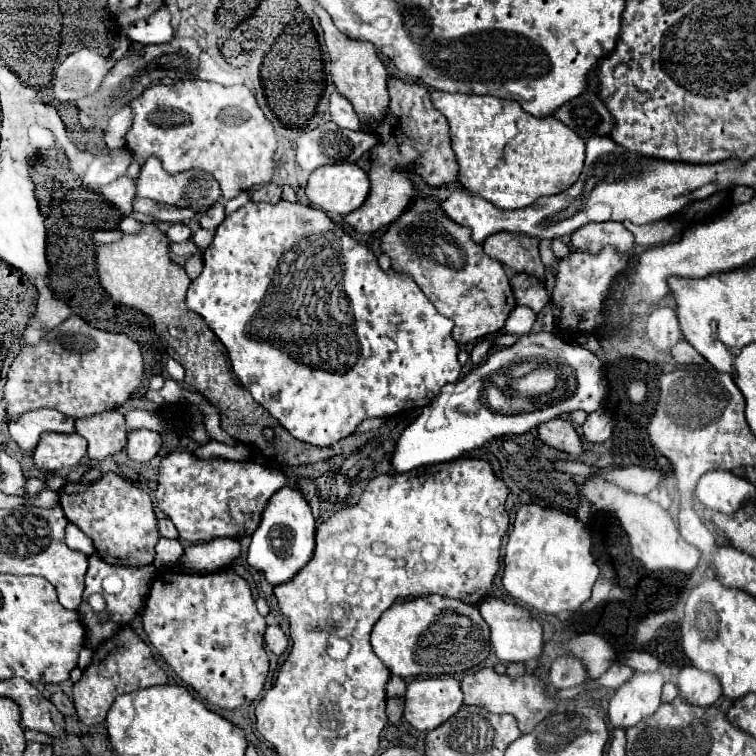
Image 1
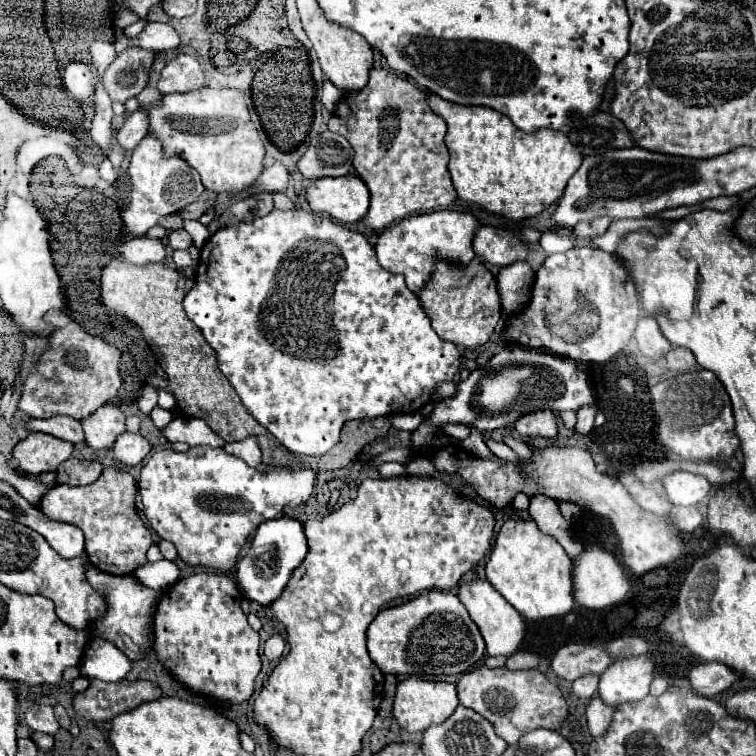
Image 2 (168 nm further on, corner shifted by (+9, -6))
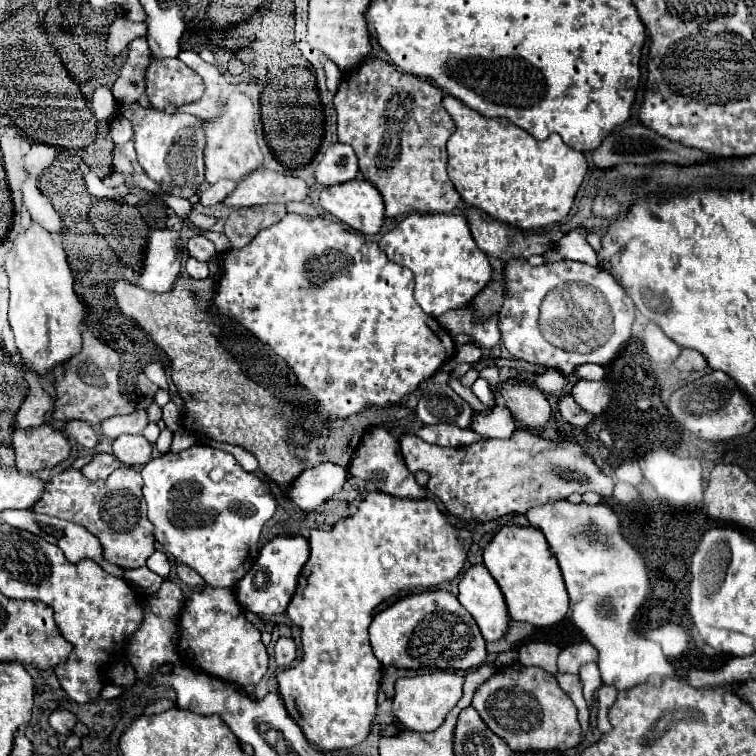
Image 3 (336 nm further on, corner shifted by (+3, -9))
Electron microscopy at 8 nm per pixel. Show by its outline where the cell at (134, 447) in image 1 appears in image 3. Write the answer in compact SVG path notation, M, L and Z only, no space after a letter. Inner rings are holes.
M123 434L113 440L113 454L125 466L145 466L151 460L153 446L143 436Z

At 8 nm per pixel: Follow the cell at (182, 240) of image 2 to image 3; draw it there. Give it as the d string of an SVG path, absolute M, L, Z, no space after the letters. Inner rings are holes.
M193 236L187 242L187 252L189 252L189 256L193 256L197 260L203 260L203 262L209 262L211 258L217 256L217 250L215 250L213 242L209 242L203 236Z

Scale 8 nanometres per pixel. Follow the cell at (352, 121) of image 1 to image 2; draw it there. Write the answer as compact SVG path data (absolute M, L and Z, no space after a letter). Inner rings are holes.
M325 79L325 81L323 81L323 105L325 105L329 111L333 111L339 97L341 97L339 89L337 89L329 79Z

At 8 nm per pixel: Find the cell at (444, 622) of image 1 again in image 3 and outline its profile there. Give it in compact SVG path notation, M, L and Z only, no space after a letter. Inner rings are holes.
M447 590L411 594L379 612L369 626L371 646L383 666L411 670L471 670L487 658L485 640L473 616Z

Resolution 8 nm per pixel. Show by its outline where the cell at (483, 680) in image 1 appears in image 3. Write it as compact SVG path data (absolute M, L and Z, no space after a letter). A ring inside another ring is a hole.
M513 664L497 670L477 686L471 706L513 752L565 752L581 744L581 724L575 704L561 690L557 678L543 668L523 668L521 664Z

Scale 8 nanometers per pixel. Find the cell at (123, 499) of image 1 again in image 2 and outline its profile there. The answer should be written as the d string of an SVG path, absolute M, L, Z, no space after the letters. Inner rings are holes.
M107 467L101 477L85 487L57 485L51 487L39 501L39 509L55 521L77 525L85 533L85 553L89 561L111 575L129 575L133 569L147 563L145 553L151 547L151 531L135 509L137 481L119 467Z

